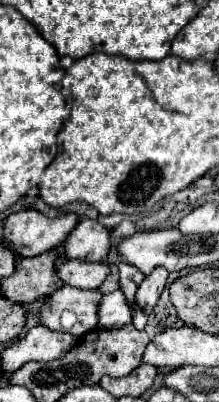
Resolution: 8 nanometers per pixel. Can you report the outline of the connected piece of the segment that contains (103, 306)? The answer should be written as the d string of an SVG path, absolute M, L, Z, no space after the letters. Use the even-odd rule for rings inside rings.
M120 290L102 296L98 304L98 328L112 330L128 324L132 320L130 310L132 308L128 306L128 302L124 302L124 294L120 294Z

